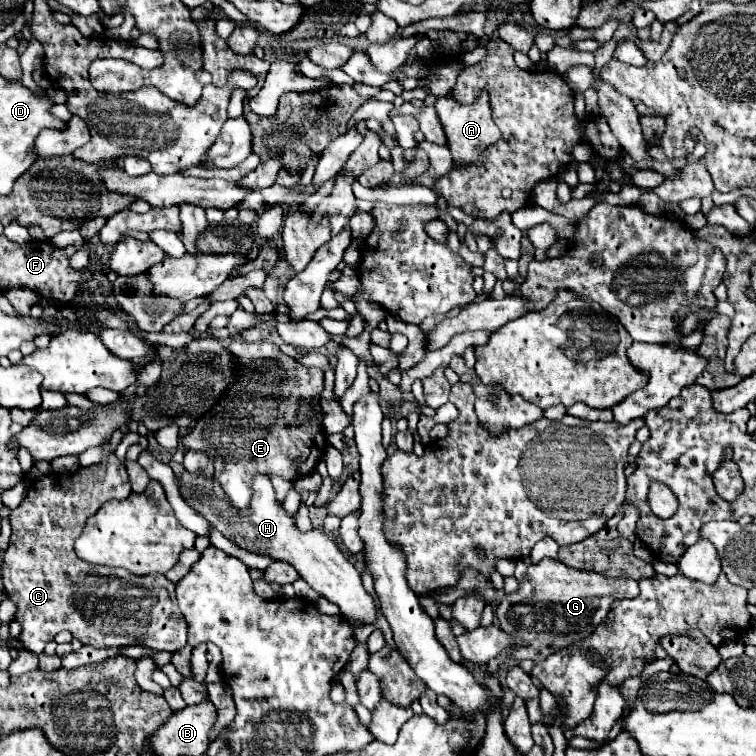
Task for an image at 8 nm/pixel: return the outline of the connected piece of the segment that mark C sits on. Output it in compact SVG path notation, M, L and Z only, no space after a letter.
M110 454L100 464L78 468L72 474L46 474L32 484L24 502L12 510L12 536L10 548L4 556L2 576L8 598L18 606L16 620L22 624L20 642L26 650L42 654L44 646L62 630L68 630L82 644L90 644L94 648L108 646L130 646L144 644L152 650L178 652L186 646L186 620L180 616L180 608L176 604L174 584L164 574L150 576L134 576L126 570L114 568L112 572L102 566L92 566L80 560L74 552L74 540L80 536L86 520L108 500L124 500L132 492L126 468L120 464L116 454Z

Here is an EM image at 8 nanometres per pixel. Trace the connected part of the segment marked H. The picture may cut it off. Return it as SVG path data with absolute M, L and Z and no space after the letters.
M182 472L174 476L180 488L182 500L194 508L200 516L204 516L218 532L222 532L228 540L236 542L240 548L256 554L268 554L274 560L284 560L292 564L300 576L324 598L340 606L342 616L360 620L364 624L376 622L376 608L372 602L372 596L362 588L360 574L356 566L340 552L336 542L324 534L322 530L310 530L300 532L294 524L294 516L288 516L282 508L282 504L276 500L274 486L268 476L256 474L252 480L252 502L246 510L238 510L232 506L232 502L226 498L222 486L204 474L190 474Z

